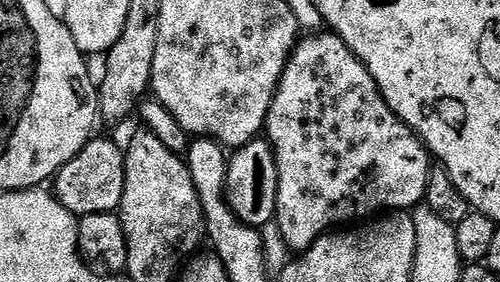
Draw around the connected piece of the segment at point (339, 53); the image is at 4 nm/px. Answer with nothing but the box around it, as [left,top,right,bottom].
[265,33,431,253]

